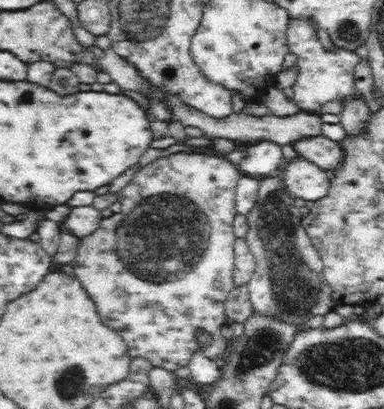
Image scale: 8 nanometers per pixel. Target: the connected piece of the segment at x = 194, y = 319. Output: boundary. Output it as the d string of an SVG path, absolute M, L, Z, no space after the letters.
M211 138L212 149L215 153L182 153L167 155L165 158L157 159L145 167L140 167L134 173L132 180L118 193L118 201L121 203L120 213L113 214L102 220L100 228L87 237L79 240L79 247L75 261L72 263L75 279L89 295L93 297L101 321L108 327L113 328L123 338L128 347L128 354L132 358L143 358L149 360L154 367L161 367L169 372L174 372L181 367L189 364L191 356L198 349L195 333L198 329L205 329L212 335L211 348L203 351L209 359L215 359L224 355L224 351L230 341L226 340L221 334L221 327L228 323L225 315L225 301L230 291L236 286L233 281L234 271L234 220L236 216L236 185L238 179L242 176L242 171L224 156L240 148L240 146L231 139Z

